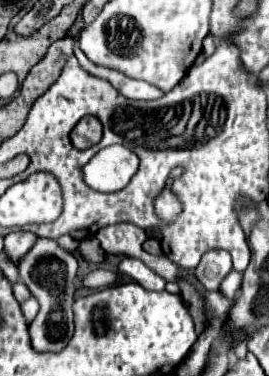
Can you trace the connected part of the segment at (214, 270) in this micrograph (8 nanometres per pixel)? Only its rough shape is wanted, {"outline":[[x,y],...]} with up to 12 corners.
{"outline":[[209,251],[193,275],[217,291],[231,269],[227,251]]}

